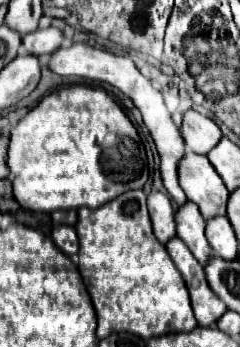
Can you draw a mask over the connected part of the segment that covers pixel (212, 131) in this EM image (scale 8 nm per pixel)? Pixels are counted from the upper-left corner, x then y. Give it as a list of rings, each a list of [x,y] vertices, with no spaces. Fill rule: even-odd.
[[[194,110],[184,112],[182,124],[180,124],[180,134],[184,138],[184,148],[186,152],[196,152],[196,154],[206,154],[210,152],[218,138],[222,136],[220,128],[216,122],[208,116],[202,116]]]

